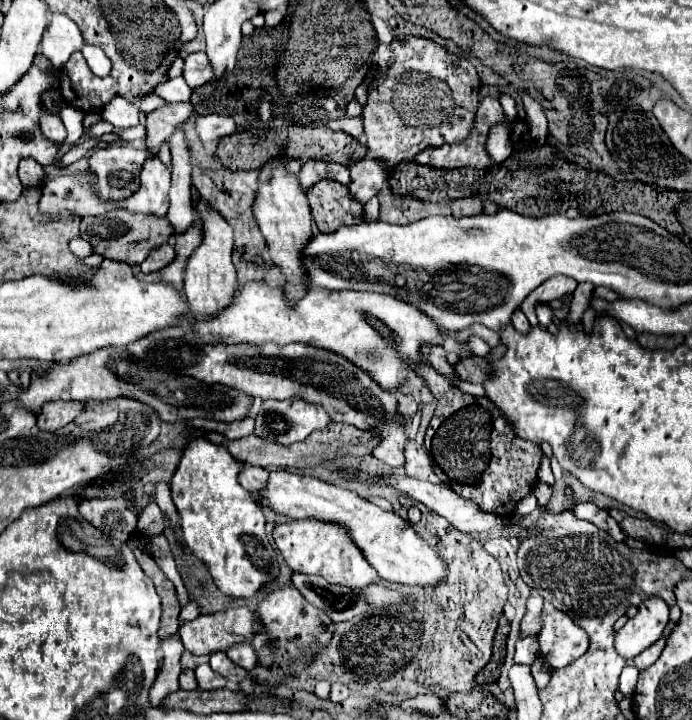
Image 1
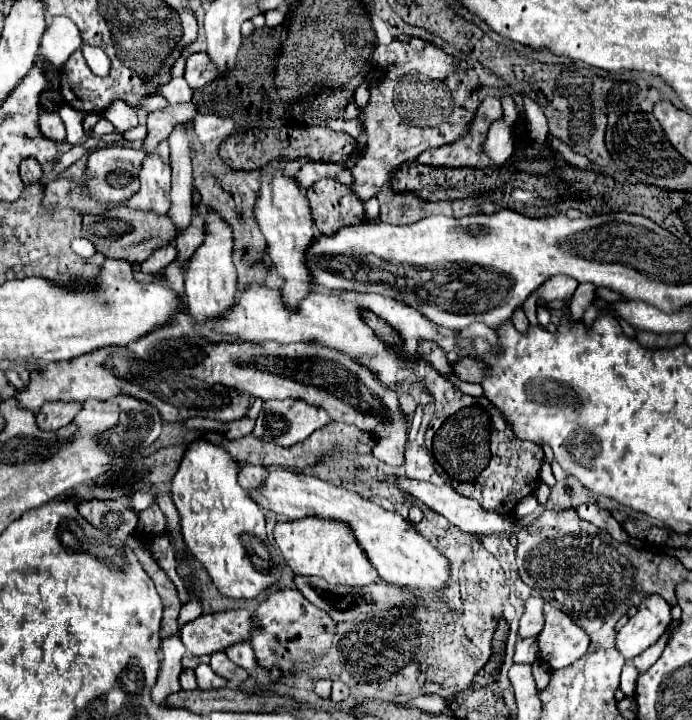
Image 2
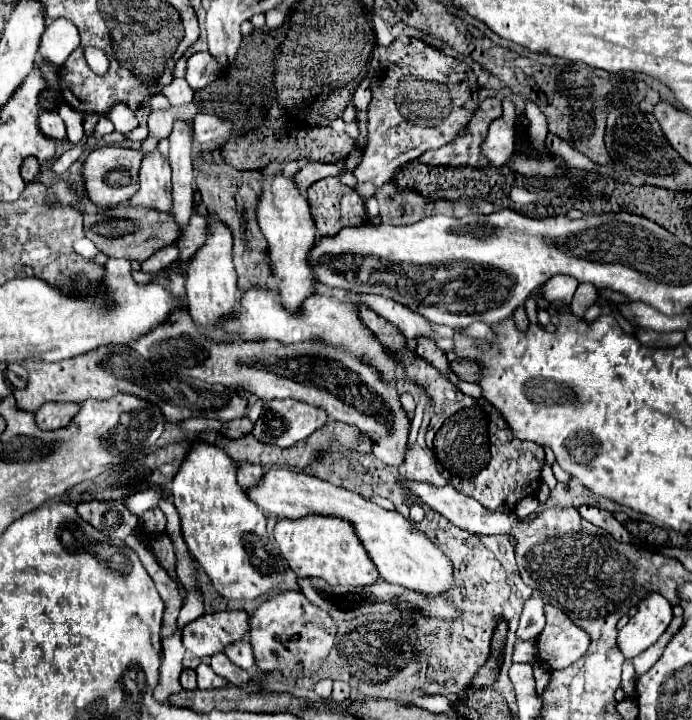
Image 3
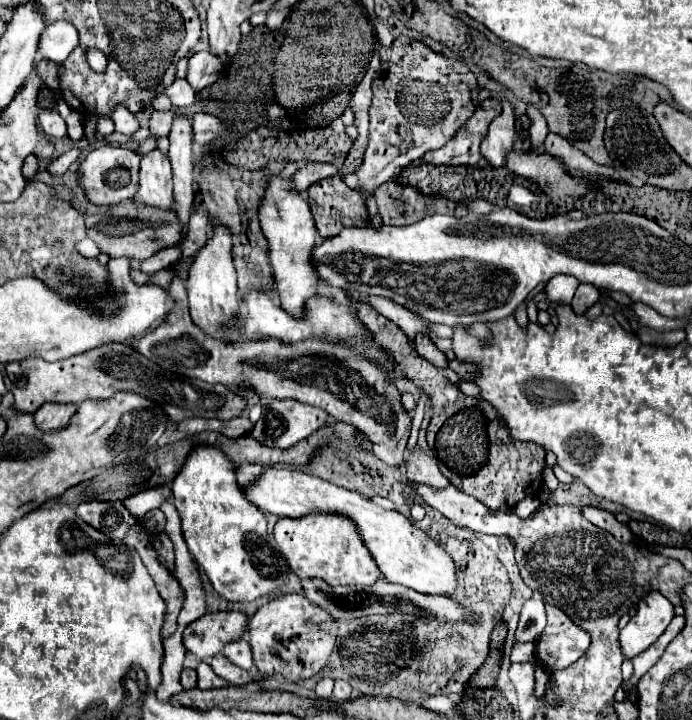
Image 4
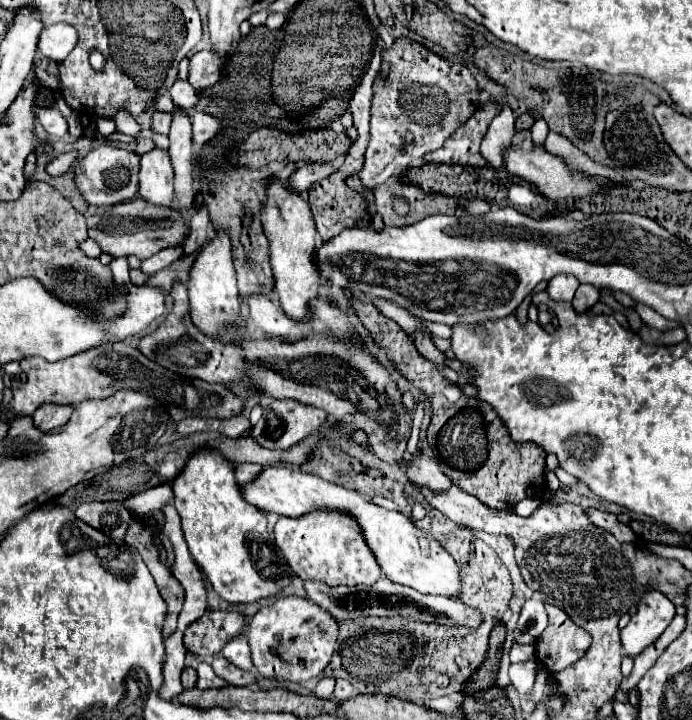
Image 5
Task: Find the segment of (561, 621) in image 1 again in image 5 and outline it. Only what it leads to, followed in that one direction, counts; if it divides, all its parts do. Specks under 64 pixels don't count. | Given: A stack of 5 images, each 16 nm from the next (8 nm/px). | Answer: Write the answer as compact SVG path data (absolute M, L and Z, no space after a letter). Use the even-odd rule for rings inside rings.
M546 604L546 612L548 626L536 642L536 652L548 670L560 672L586 654L592 636L576 626L560 608Z

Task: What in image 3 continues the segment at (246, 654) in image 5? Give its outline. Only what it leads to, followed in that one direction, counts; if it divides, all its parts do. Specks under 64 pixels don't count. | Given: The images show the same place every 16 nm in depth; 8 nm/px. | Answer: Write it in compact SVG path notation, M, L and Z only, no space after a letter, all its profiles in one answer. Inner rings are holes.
M242 638L242 640L236 642L236 644L228 644L228 646L224 648L224 654L226 654L236 666L240 666L240 668L244 668L244 670L250 670L250 668L254 666L252 648L250 648L250 644L248 644L246 638Z

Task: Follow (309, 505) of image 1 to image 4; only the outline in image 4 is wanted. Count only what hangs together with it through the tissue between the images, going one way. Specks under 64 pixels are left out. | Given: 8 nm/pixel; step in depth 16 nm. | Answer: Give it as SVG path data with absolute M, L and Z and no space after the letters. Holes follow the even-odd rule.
M268 468L266 472L260 474L256 482L252 482L252 486L244 488L244 496L260 510L286 518L300 518L310 512L336 512L348 516L356 522L358 532L368 550L372 552L382 576L388 578L390 582L414 588L422 594L442 594L442 596L454 594L458 588L458 576L456 576L458 568L436 540L432 540L426 532L418 530L410 518L402 516L400 512L384 510L354 490L334 486L302 470Z

